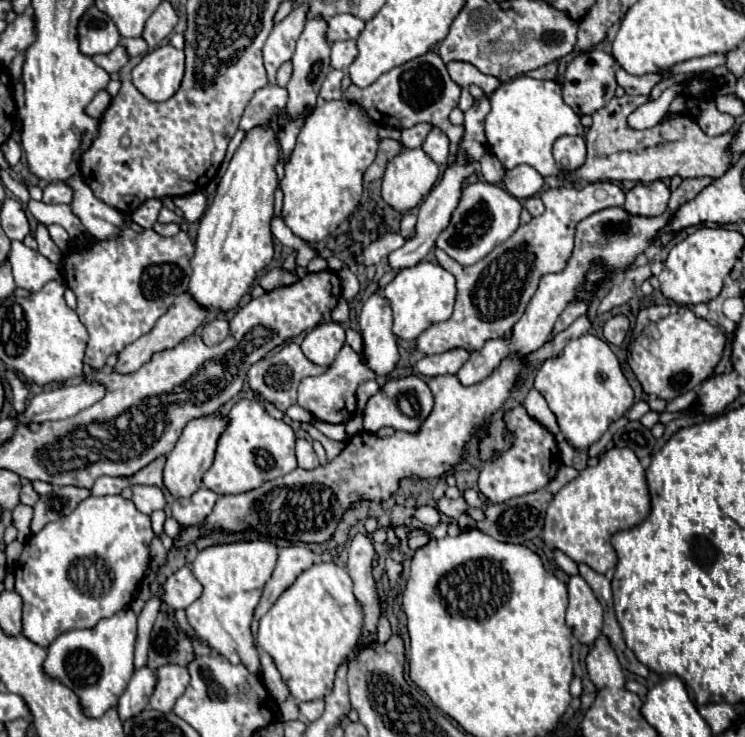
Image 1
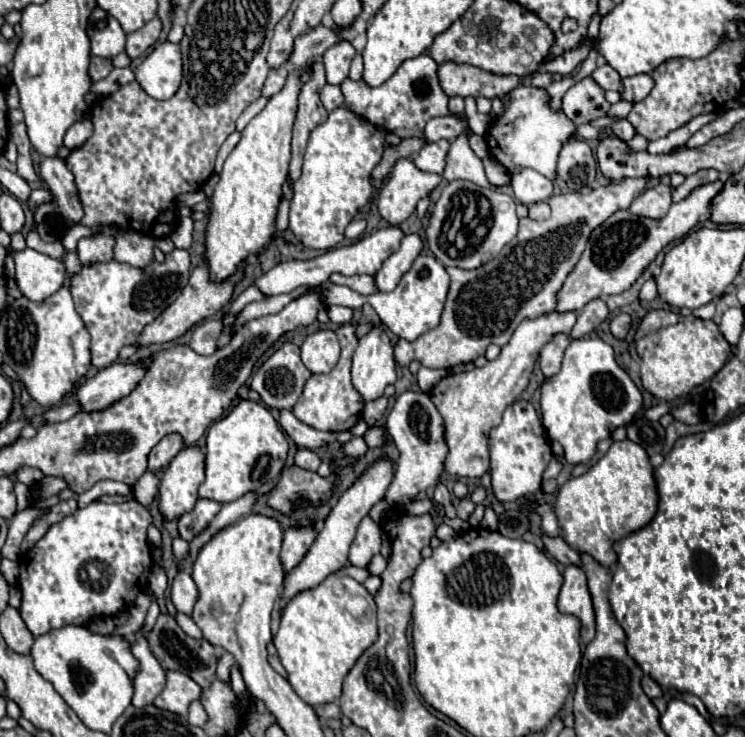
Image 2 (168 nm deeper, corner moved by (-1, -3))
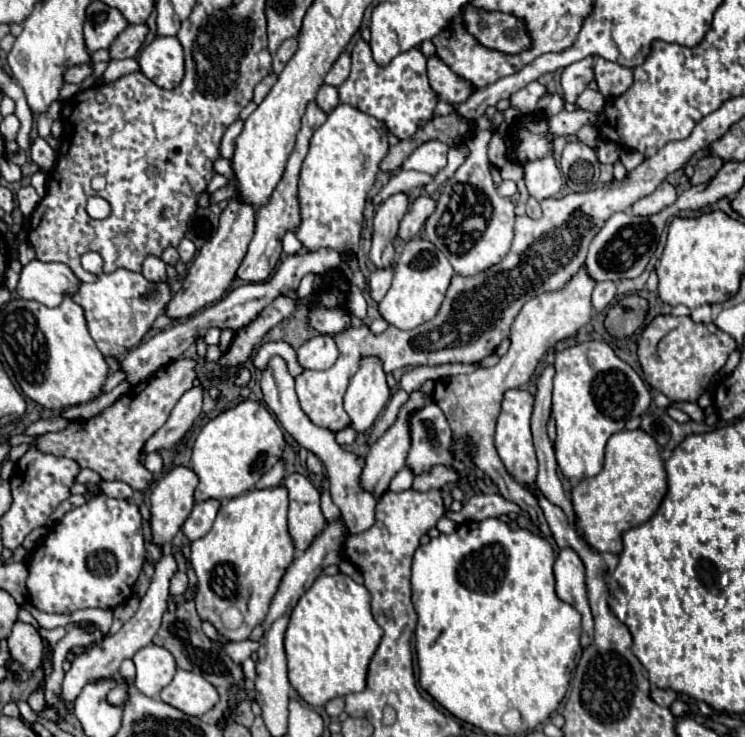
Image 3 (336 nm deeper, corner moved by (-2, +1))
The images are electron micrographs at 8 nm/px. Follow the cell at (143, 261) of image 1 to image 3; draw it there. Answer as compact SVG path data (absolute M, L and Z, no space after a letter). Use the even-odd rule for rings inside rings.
M116 269L114 273L100 275L94 283L80 283L72 299L84 309L88 331L100 353L104 357L122 357L142 341L154 319L162 315L164 307L172 299L172 287L170 279L158 281L156 285L154 281L146 281L142 273Z

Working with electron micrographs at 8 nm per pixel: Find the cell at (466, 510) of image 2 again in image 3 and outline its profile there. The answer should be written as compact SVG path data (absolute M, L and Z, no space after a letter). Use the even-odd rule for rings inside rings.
M474 495L470 497L460 513L450 515L456 523L464 523L464 521L482 521L488 517L498 517L502 513L520 513L520 507L506 501L500 495Z

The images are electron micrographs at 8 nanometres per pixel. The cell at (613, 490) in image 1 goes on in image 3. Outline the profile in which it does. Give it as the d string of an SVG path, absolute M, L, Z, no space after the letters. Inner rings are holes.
M642 429L618 431L606 443L606 461L604 461L602 471L596 477L586 477L586 479L578 481L570 491L574 515L578 517L576 529L584 537L584 541L598 553L618 555L622 551L622 533L626 529L646 523L656 513L660 501L666 495L666 489L668 489L666 487L666 471L664 471L664 463L660 459L660 449L658 449L656 441Z

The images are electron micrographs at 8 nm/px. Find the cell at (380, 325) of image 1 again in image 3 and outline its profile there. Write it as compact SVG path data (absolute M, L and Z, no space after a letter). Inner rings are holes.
M362 357L358 371L350 377L348 391L344 395L344 409L352 419L352 427L358 433L368 431L376 417L384 411L390 399L386 385L386 373L378 357Z

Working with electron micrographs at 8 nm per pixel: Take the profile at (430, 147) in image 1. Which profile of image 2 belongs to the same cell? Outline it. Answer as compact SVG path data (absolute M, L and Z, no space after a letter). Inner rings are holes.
M445 139L437 141L437 143L425 143L423 149L417 153L417 157L413 159L413 163L417 165L417 169L421 169L425 173L441 175L447 165L445 163L447 151L449 151L449 141L445 141Z

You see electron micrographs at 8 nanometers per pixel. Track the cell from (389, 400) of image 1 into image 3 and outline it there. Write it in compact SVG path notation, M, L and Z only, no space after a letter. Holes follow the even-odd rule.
M428 403L422 409L416 409L414 413L410 413L410 451L406 457L406 467L414 469L414 475L428 473L436 465L446 465L454 471L464 471L466 463L454 461L454 457L450 457L450 441L452 441L450 425L436 403Z

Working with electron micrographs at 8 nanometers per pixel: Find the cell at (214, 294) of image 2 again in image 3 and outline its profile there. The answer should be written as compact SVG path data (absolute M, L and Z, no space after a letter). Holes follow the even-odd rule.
M232 199L220 215L218 233L208 243L202 245L202 249L198 251L198 255L194 257L194 261L188 269L182 289L166 305L166 315L174 321L188 319L196 311L220 301L224 297L224 293L230 289L232 281L236 279L236 271L238 271L242 259L246 257L252 235L254 235L254 209L250 205L244 205L238 199Z

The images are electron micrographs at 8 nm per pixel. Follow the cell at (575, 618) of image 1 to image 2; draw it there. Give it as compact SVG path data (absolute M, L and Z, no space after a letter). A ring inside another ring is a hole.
M567 565L563 571L563 587L559 593L559 611L571 613L581 621L581 641L589 643L595 637L595 611L587 589L587 577L577 565Z

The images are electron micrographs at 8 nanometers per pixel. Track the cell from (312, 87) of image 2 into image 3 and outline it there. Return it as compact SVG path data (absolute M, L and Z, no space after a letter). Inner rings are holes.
M310 101L308 107L306 107L306 113L302 117L302 127L298 131L298 139L296 139L296 147L288 159L288 165L286 165L286 171L278 183L278 187L274 189L270 201L266 207L260 207L258 213L256 213L256 231L254 231L254 237L250 241L250 247L248 247L248 253L238 269L238 277L244 279L244 281L250 281L250 283L260 283L260 281L266 281L268 275L274 271L276 263L280 261L280 255L282 255L282 237L288 229L296 231L298 223L300 223L300 215L298 215L298 177L300 177L300 167L302 167L302 161L308 153L308 141L312 137L312 133L326 121L326 113L316 105L316 101Z

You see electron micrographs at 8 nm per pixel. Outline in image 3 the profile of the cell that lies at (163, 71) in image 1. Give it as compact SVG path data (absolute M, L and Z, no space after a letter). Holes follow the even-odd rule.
M156 37L138 55L140 71L158 87L174 89L184 77L184 53L176 37Z

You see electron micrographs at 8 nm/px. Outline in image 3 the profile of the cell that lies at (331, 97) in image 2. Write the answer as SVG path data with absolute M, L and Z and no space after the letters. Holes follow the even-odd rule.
M322 85L318 89L318 95L316 95L316 103L322 111L330 113L338 103L340 103L340 97L338 97L338 89L332 87L332 85Z

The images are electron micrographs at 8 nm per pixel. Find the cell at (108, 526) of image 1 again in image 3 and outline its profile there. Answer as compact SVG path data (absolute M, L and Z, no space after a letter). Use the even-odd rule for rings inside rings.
M100 493L82 507L68 511L44 541L32 549L26 561L30 603L44 613L70 613L88 607L114 609L130 599L144 561L146 549L138 505Z

